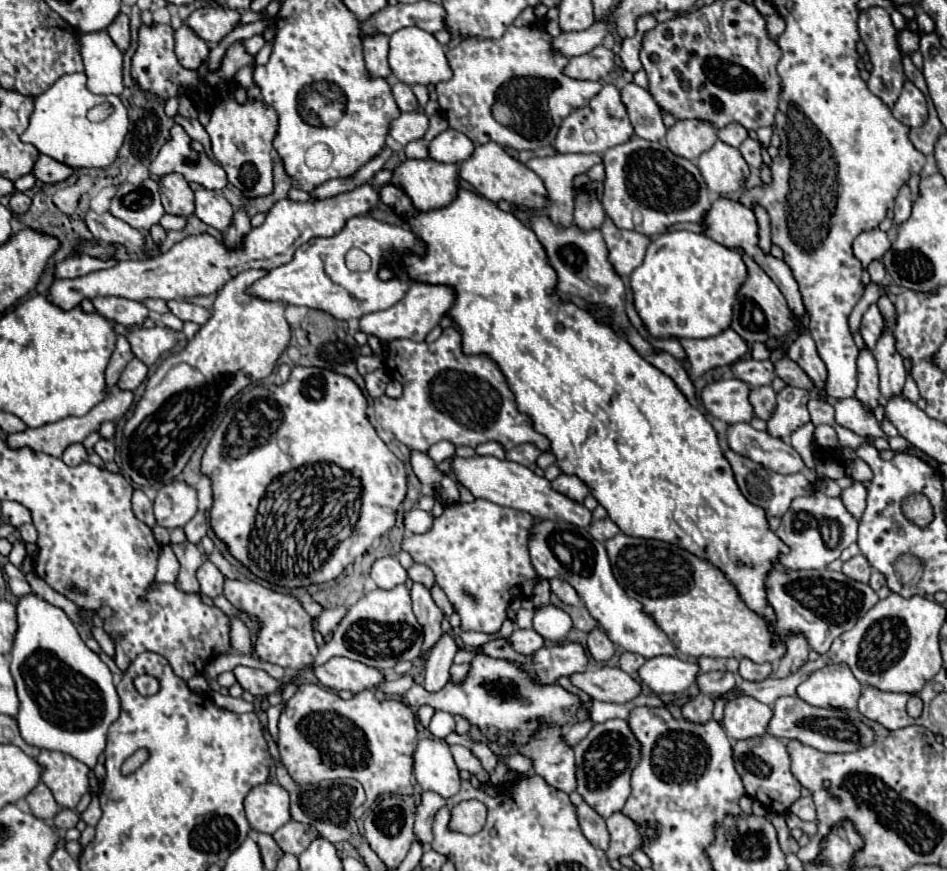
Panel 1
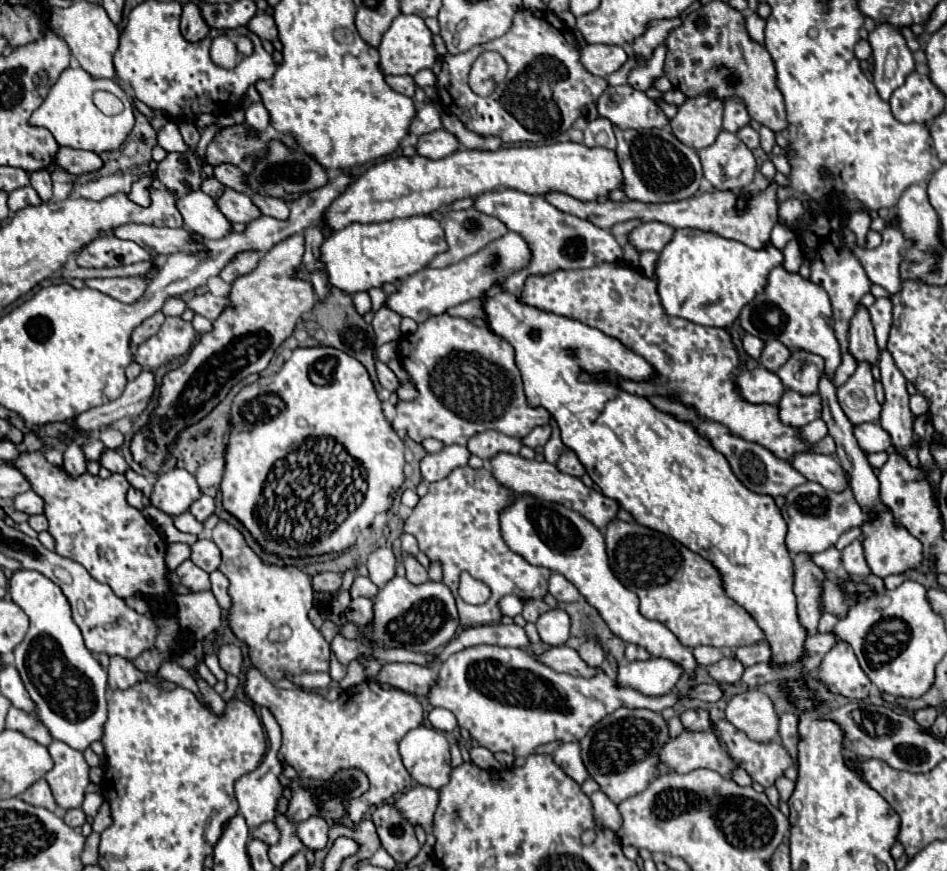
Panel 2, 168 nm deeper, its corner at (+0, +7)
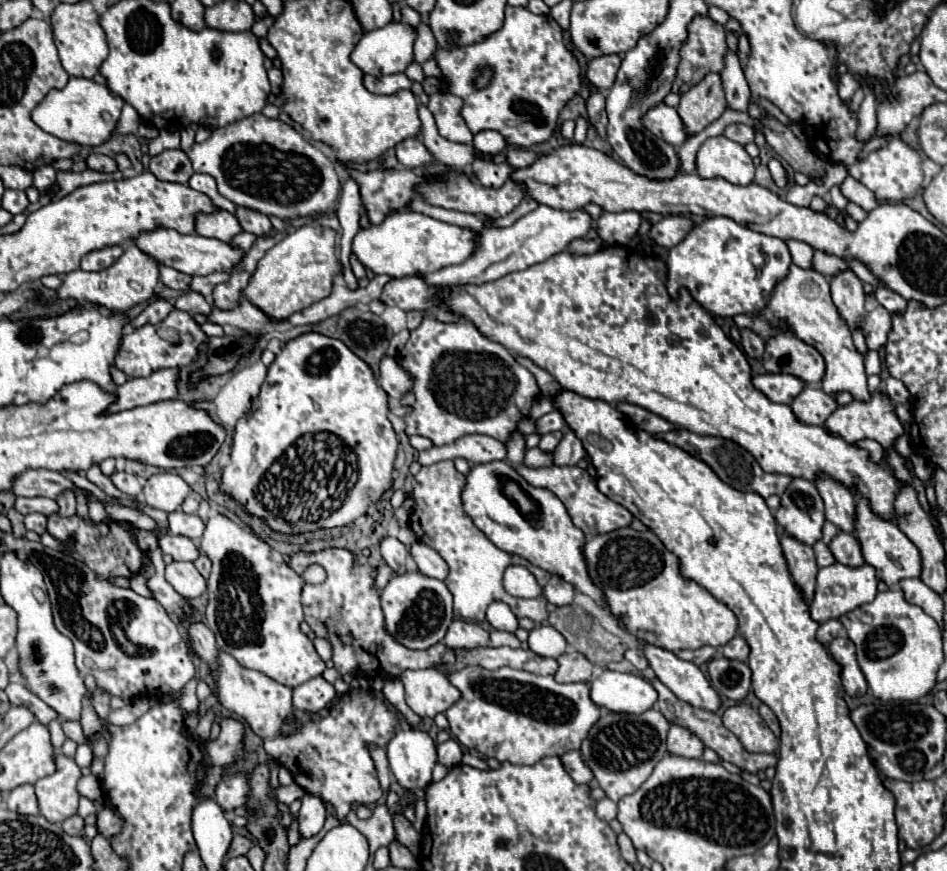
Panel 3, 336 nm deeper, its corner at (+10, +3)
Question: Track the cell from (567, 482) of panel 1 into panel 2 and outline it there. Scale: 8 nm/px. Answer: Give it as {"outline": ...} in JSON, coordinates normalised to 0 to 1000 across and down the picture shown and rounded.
{"outline":[[[598,515],[598,518],[591,522],[591,527],[589,527],[587,534],[591,536],[591,541],[602,543],[602,545],[608,545],[608,548],[615,548],[615,545],[619,543],[617,534],[612,532],[610,522],[608,522],[604,515]]]}

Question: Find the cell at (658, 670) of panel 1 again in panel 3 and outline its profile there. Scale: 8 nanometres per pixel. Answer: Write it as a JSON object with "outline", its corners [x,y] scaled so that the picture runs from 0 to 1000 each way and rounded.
{"outline":[[[640,768],[623,786],[623,800],[629,809],[650,819],[678,819],[695,805],[695,796],[680,777]]]}

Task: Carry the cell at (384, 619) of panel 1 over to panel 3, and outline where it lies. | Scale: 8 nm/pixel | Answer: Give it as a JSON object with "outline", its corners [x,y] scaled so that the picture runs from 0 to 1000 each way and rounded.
{"outline":[[[431,656],[427,660],[416,660],[408,676],[401,681],[401,692],[405,701],[405,720],[410,729],[433,743],[437,747],[454,745],[458,738],[465,738],[471,731],[471,724],[477,715],[477,683],[469,667],[450,662],[441,656]]]}

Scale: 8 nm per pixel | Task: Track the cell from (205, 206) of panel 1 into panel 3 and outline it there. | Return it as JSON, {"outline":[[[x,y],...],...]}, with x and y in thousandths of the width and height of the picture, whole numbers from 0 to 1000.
{"outline":[[[249,238],[247,249],[251,251],[251,256],[258,265],[264,265],[270,270],[289,270],[289,263],[287,263],[283,249],[272,242],[264,242],[262,238]]]}

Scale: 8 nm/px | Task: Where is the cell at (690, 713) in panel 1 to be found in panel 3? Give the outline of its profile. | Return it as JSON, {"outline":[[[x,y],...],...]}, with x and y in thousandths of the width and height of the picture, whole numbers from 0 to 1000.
{"outline":[[[710,830],[707,839],[705,839],[705,862],[712,865],[712,867],[739,871],[741,862],[743,862],[743,855],[731,839]]]}

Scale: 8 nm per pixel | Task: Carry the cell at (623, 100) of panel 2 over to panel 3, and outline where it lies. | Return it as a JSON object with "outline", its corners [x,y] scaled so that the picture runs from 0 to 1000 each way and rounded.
{"outline":[[[697,118],[693,123],[688,123],[686,127],[682,127],[682,132],[678,134],[678,141],[682,141],[682,148],[691,155],[695,155],[697,160],[701,160],[703,164],[716,169],[724,162],[724,150],[722,144],[714,130],[714,125]]]}

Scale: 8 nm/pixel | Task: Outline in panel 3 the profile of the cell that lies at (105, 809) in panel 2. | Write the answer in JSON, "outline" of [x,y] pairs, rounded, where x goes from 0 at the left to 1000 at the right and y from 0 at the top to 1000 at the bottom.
{"outline":[[[103,927],[101,933],[101,952],[106,959],[110,959],[112,963],[116,963],[118,959],[122,959],[129,949],[129,943],[125,938],[125,933],[116,927]]]}

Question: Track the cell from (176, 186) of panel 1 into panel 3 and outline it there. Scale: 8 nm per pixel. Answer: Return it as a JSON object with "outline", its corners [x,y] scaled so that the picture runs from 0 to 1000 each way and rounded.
{"outline":[[[175,171],[169,178],[158,183],[158,196],[177,210],[192,210],[196,212],[203,203],[201,183],[192,171]]]}

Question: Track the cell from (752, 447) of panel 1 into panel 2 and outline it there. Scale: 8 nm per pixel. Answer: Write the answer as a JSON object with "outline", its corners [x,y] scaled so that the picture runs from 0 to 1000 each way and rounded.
{"outline":[[[849,520],[836,525],[836,536],[841,536],[853,552],[862,552],[874,564],[893,564],[895,550],[891,538],[883,529],[881,522],[866,522],[866,520]]]}

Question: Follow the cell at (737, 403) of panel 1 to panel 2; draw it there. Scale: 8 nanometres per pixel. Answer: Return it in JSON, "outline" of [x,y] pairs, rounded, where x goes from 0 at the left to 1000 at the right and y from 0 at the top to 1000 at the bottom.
{"outline":[[[798,421],[794,426],[784,426],[777,433],[777,440],[792,463],[822,463],[830,449],[828,440],[817,426]]]}

